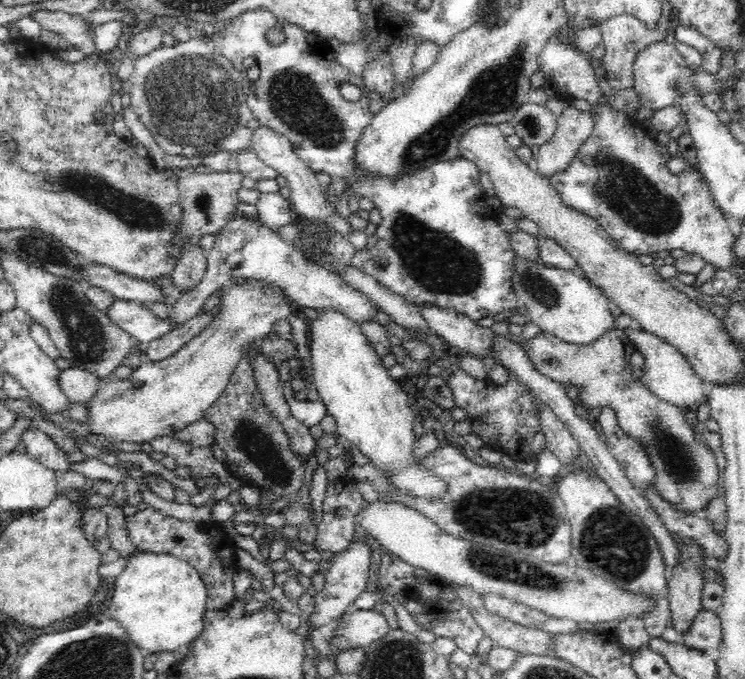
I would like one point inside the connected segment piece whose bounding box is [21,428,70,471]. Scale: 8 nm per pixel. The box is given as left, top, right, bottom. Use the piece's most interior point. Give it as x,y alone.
39,445

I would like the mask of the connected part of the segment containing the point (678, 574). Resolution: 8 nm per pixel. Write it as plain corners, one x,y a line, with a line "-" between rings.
683,537
682,542
675,543
677,548
677,563
669,571
669,607
671,610
672,627
680,634
686,634
690,630
690,624
694,622
694,617
702,609
702,593
705,588
703,557
706,557
704,547
689,537

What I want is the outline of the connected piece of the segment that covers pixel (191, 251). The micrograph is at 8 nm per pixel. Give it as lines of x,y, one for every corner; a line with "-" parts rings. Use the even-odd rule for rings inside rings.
192,240
187,243
185,250
179,254
171,278
182,295
191,292
190,290
202,281
207,270
206,253
199,245
195,246

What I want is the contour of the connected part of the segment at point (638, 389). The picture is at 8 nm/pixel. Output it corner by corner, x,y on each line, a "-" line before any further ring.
614,328
600,338
578,344
564,342
554,335
541,331
522,345
531,364
534,365
534,369
540,375
548,377
564,387
580,388
579,402
586,409
609,406
615,412
620,430
629,438
639,440
647,453
649,464
653,466
655,472
653,486
656,486
657,494
666,502
677,507
677,510
695,513
706,508
708,502
720,492
722,480
720,480
720,468
716,463
714,452
704,442
700,442
700,438
695,435
692,425
685,419
682,410
659,400
658,397
650,393
650,389
643,385
642,380
634,378
632,372
635,370
630,365
630,356
635,349
624,330

